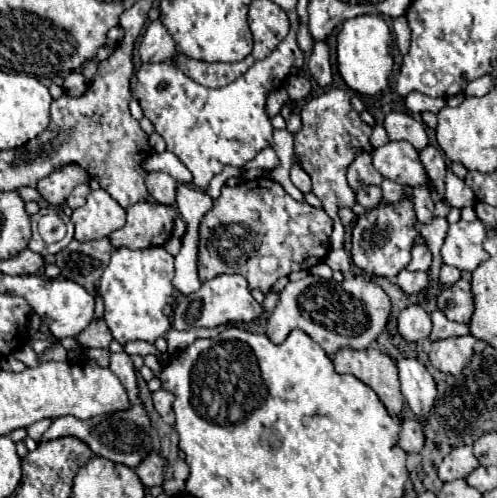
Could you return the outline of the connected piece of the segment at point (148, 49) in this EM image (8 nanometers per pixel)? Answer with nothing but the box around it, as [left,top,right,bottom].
[139,20,175,62]

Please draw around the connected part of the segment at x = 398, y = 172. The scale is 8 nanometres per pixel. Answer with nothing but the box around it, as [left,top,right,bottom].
[373,142,427,188]

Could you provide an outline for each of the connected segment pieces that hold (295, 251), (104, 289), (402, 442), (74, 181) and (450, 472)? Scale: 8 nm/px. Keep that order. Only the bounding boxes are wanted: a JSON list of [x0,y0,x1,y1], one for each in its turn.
[[199,178,333,292],[95,248,179,346],[399,420,425,452],[37,164,89,206],[439,446,479,482]]

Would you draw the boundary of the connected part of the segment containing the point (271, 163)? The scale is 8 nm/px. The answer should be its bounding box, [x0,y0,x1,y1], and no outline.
[243,146,279,172]

